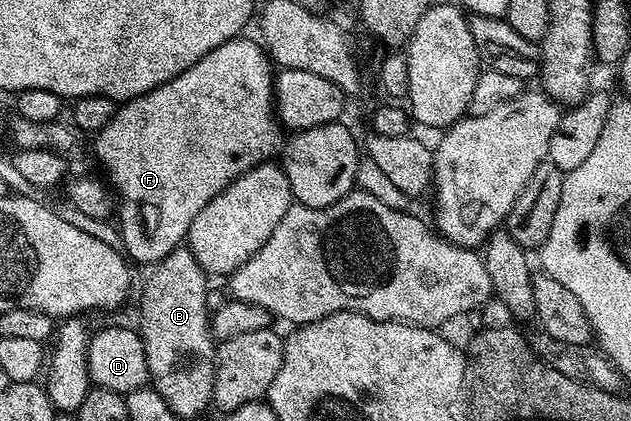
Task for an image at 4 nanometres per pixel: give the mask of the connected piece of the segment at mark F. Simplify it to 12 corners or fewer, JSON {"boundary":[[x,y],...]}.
{"boundary":[[237,37],[95,136],[129,260],[275,160],[299,206],[356,187],[343,122],[285,132]]}

